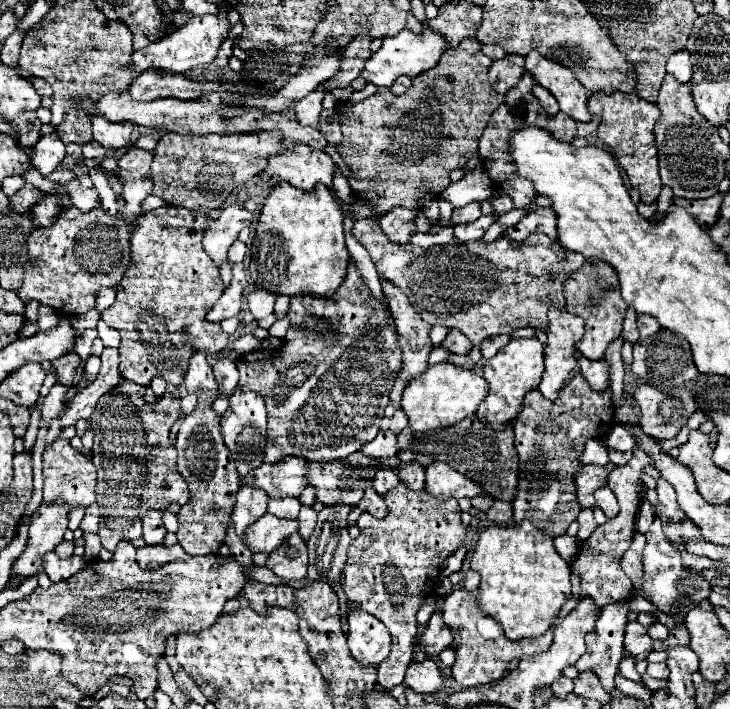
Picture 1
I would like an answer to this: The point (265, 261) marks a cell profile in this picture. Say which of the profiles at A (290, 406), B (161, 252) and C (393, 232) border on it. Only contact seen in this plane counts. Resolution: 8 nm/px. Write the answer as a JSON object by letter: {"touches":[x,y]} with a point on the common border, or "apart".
{"A":{"touches":[331,295]},"B":"apart","C":"apart"}

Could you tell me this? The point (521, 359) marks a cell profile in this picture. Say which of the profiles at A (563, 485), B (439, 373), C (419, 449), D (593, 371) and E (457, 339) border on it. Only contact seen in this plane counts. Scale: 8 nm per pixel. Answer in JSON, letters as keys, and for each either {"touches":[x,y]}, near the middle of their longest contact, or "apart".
{"A":{"touches":[523,404]},"B":{"touches":[485,395]},"C":{"touches":[495,428]},"D":"apart","E":"apart"}

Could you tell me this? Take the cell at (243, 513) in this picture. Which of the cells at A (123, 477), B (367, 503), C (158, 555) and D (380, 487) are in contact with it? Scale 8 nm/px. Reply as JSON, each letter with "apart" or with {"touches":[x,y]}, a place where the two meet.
{"A":"apart","B":"apart","C":"apart","D":"apart"}

